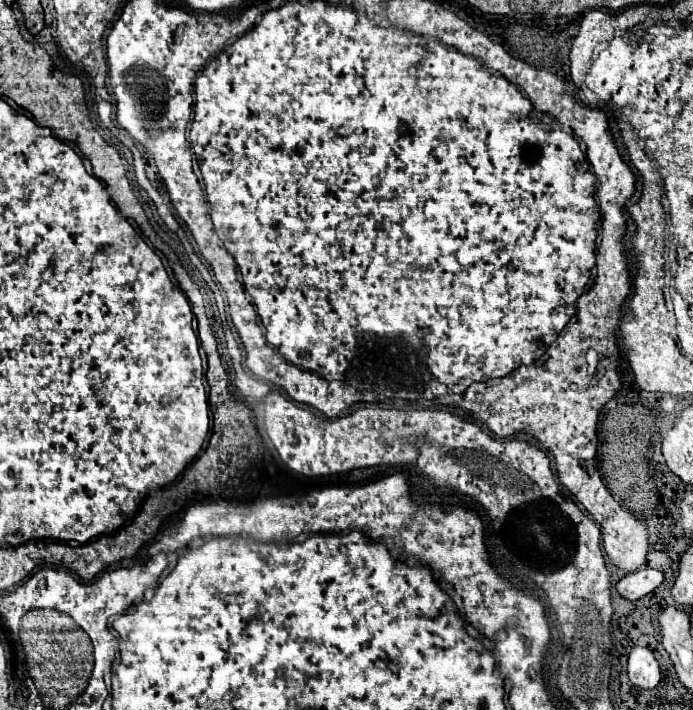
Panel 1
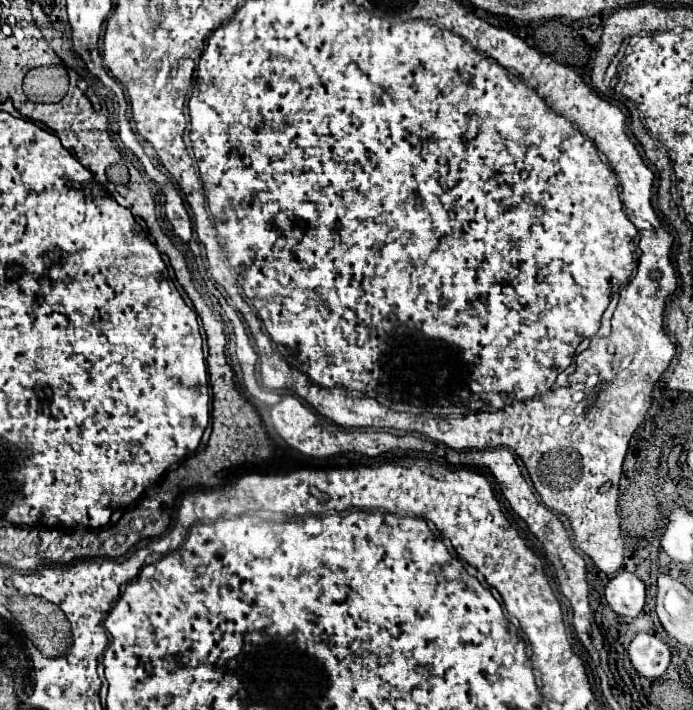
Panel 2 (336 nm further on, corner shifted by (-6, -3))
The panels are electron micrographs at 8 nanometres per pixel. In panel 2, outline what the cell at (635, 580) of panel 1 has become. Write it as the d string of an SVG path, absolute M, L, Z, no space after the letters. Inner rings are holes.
M617 573L605 587L605 599L617 615L637 617L645 605L645 583L631 573Z

